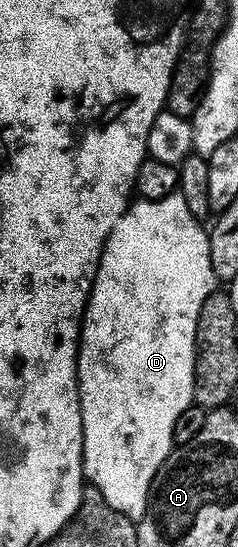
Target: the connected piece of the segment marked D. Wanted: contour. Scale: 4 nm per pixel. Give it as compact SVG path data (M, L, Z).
M167 195L158 201L137 198L129 202L119 221L114 225L110 237L106 237L106 245L102 249L100 264L92 282L92 292L88 294L88 304L84 310L84 322L80 324L80 349L76 352L76 385L80 389L80 412L82 413L82 461L84 477L91 486L102 493L106 505L118 509L126 518L139 521L148 508L148 494L152 488L158 469L172 452L175 422L182 411L193 406L192 390L194 389L194 361L196 360L196 326L198 313L202 309L202 301L217 290L218 280L214 277L214 269L207 265L196 267L196 239L188 235L190 216L187 211L178 209L176 195Z

